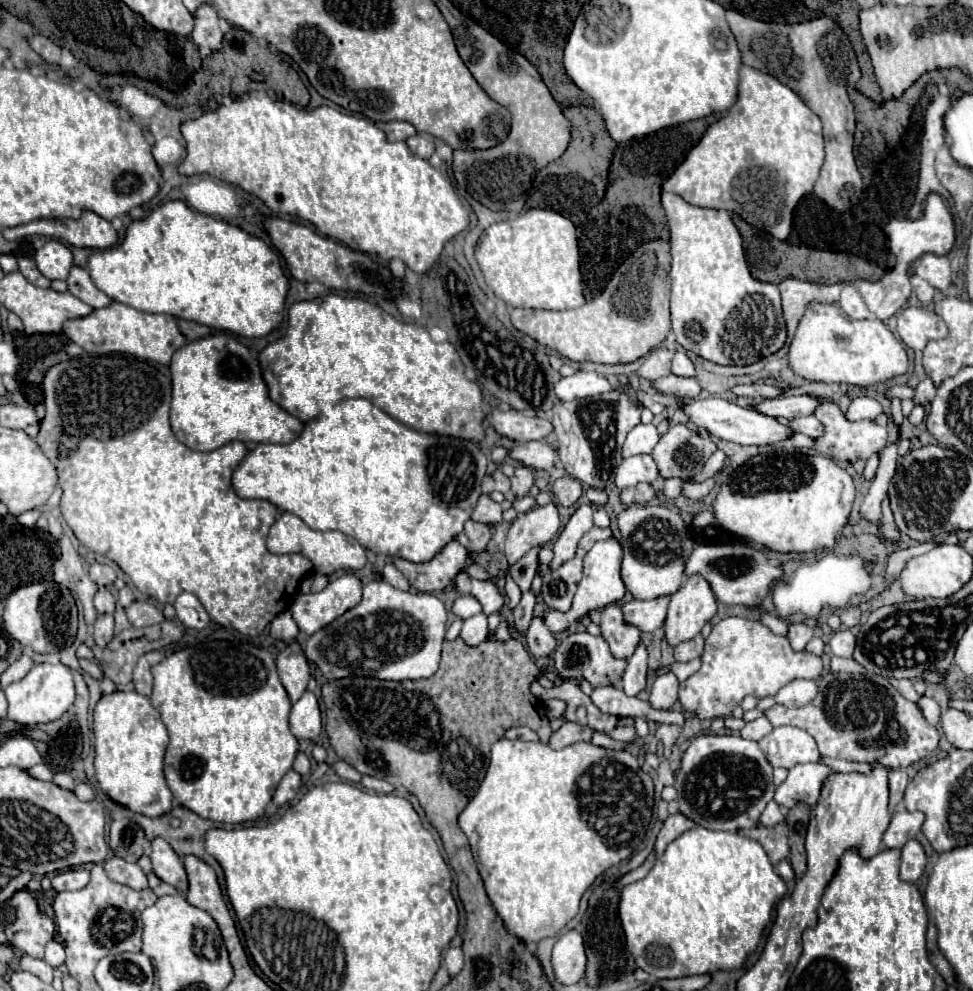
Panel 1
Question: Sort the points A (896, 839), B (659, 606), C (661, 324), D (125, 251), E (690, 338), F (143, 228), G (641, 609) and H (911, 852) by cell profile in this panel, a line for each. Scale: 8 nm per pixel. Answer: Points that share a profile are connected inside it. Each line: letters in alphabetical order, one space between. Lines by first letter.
A
B G
C
D F
E
H

